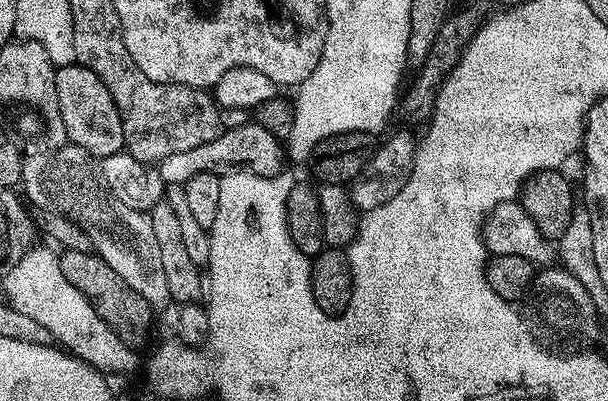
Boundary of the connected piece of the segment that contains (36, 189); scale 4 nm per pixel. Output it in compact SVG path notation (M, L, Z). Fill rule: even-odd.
M78 145L56 156L32 160L26 169L20 170L23 195L36 208L49 208L58 214L68 216L90 238L97 256L107 262L126 283L138 290L142 298L153 309L160 310L170 304L172 295L166 282L166 269L162 267L162 254L158 251L158 238L154 226L150 226L150 215L138 210L130 210L106 186L100 173L97 157L79 148Z

